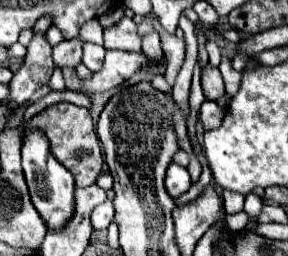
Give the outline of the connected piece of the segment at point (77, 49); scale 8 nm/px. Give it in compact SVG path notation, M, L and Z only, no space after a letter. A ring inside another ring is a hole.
M73 38L73 40L63 40L57 46L53 46L53 62L57 66L77 66L83 56L83 44L85 40Z

